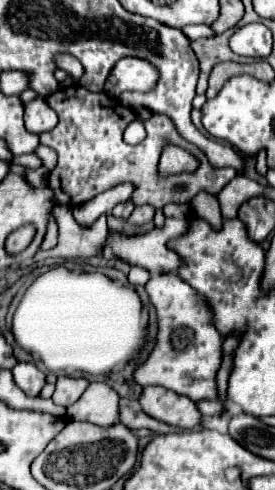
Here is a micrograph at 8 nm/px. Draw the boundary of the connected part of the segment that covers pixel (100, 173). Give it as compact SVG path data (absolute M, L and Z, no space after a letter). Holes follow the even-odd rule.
M73 84L53 94L53 110L59 116L59 124L53 130L41 134L41 144L53 146L53 150L59 154L59 164L49 174L49 186L55 190L55 200L59 204L83 204L97 194L117 186L119 182L129 180L137 186L135 194L131 196L137 206L153 204L155 208L163 208L169 202L191 202L193 194L197 194L199 190L219 194L219 190L237 176L235 168L213 168L205 152L201 152L201 148L197 148L195 144L189 144L177 132L177 128L173 128L173 120L169 120L169 116L153 114L151 120L147 120L147 138L137 146L125 144L123 130L137 118L137 114L105 92L89 92L87 88ZM169 140L185 150L191 150L191 154L201 160L201 168L195 174L169 178L157 176L157 162L165 142Z

